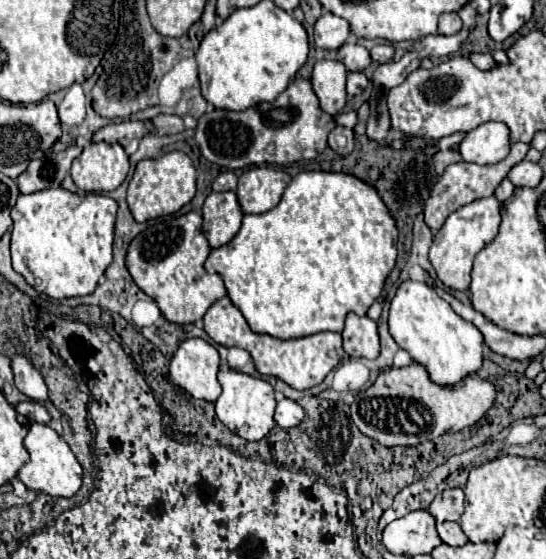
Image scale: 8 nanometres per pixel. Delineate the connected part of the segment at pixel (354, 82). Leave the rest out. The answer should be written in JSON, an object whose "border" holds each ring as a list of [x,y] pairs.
{"border":[[[349,72],[349,76],[347,76],[347,94],[349,96],[359,94],[359,92],[365,90],[367,84],[369,84],[369,80],[365,78],[363,72]]]}

